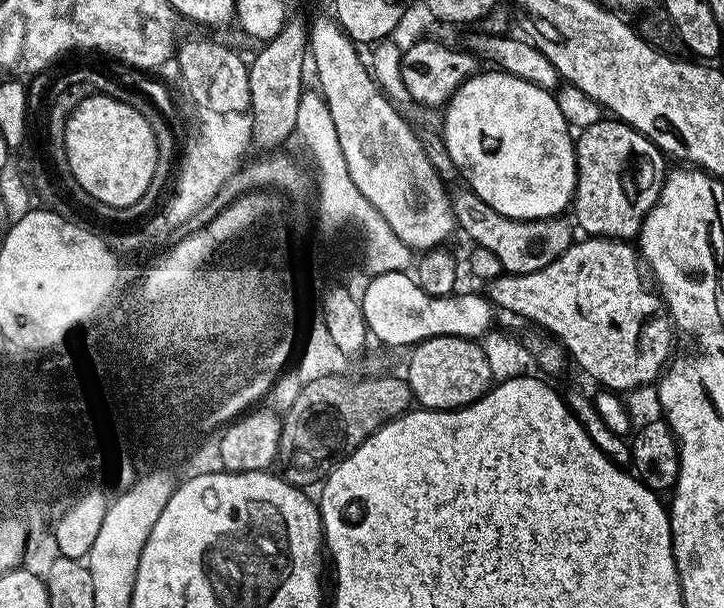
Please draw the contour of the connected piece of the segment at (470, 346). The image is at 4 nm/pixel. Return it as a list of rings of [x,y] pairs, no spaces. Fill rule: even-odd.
[[[435,336],[415,345],[411,352],[404,376],[411,386],[413,399],[427,411],[465,408],[484,396],[494,383],[484,347],[476,340]]]

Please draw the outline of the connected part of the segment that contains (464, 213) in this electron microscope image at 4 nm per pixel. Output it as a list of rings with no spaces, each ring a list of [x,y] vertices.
[[[462,190],[451,193],[450,203],[459,231],[464,231],[472,239],[470,241],[473,245],[490,250],[501,262],[504,272],[530,274],[534,270],[542,270],[547,264],[557,260],[574,242],[573,225],[568,225],[563,215],[551,216],[545,220],[515,220],[486,206],[486,202],[478,199],[472,191],[458,191]]]

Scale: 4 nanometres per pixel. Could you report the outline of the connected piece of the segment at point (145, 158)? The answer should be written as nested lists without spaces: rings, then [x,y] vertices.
[[[101,94],[88,95],[68,116],[65,150],[82,189],[112,207],[138,202],[146,194],[150,178],[154,178],[154,166],[158,166],[156,135],[143,111],[124,100]]]

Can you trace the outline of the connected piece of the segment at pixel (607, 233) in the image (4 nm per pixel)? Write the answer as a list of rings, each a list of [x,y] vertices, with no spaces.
[[[601,118],[600,121],[598,121],[598,123],[595,124],[594,126],[590,126],[589,128],[583,129],[583,131],[581,131],[579,133],[579,135],[577,135],[575,137],[574,143],[576,145],[576,195],[572,197],[572,203],[570,205],[570,208],[571,208],[571,211],[573,213],[576,211],[576,220],[577,221],[575,220],[575,223],[578,225],[578,228],[579,228],[578,223],[580,223],[580,228],[581,228],[582,231],[584,231],[584,232],[581,232],[581,233],[587,234],[589,237],[592,237],[592,238],[603,238],[603,239],[606,239],[606,240],[622,240],[622,241],[625,241],[625,242],[631,241],[633,238],[639,237],[640,228],[644,224],[644,216],[656,204],[656,199],[658,198],[658,194],[660,193],[660,184],[654,182],[654,184],[650,185],[649,188],[648,188],[647,182],[644,181],[644,180],[640,180],[640,171],[643,170],[644,164],[650,163],[651,160],[656,160],[658,158],[661,159],[662,153],[661,153],[660,149],[657,148],[656,145],[651,144],[647,140],[647,138],[642,135],[641,132],[636,131],[636,129],[632,128],[629,124],[625,124],[623,120],[617,120],[615,118]]]

